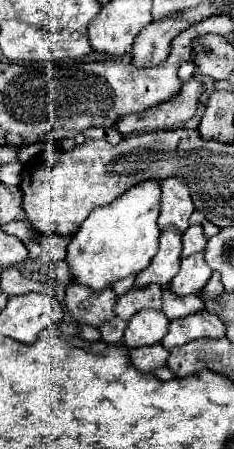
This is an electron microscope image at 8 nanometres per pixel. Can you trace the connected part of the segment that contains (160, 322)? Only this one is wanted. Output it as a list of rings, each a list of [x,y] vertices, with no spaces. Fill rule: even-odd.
[[[142,311],[130,319],[128,329],[124,333],[124,343],[128,349],[156,345],[162,341],[162,337],[166,333],[168,333],[168,321],[162,311],[158,311],[158,313]]]

